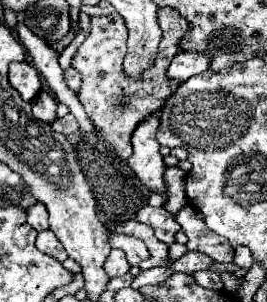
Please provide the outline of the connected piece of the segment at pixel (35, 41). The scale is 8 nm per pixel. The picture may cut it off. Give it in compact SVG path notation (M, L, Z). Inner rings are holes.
M16 23L16 37L24 45L24 49L28 51L28 55L30 55L34 67L38 69L38 73L48 81L48 87L54 91L56 99L60 103L64 103L70 109L70 113L74 113L74 117L80 123L80 129L86 131L86 133L98 135L94 131L94 127L90 125L88 115L84 115L86 111L82 111L74 91L64 83L64 71L58 65L58 53L54 49L50 49L38 35L32 35L24 23Z

